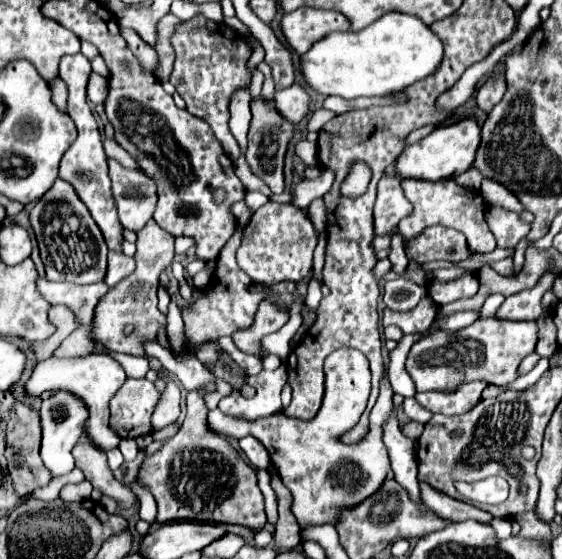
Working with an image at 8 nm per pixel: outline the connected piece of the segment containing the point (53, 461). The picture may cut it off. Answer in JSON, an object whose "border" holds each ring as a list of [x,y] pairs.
{"border":[[[58,393],[58,395],[42,401],[40,417],[42,417],[42,449],[40,449],[42,461],[44,461],[46,469],[52,473],[52,477],[66,475],[74,469],[72,447],[76,445],[76,441],[80,437],[82,423],[88,417],[88,411],[86,411],[84,403],[76,401],[70,393]]]}

